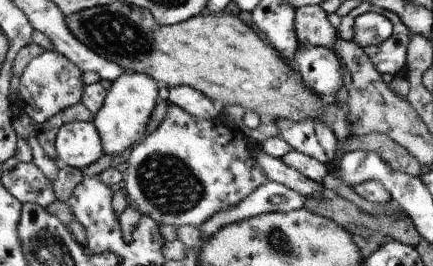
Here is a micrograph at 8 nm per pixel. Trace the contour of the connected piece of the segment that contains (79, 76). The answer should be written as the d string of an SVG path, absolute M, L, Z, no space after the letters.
M45 50L42 55L35 57L26 65L17 89L20 111L32 117L34 123L44 123L57 113L81 102L85 93L84 72L81 67L74 65L65 54L53 50Z

